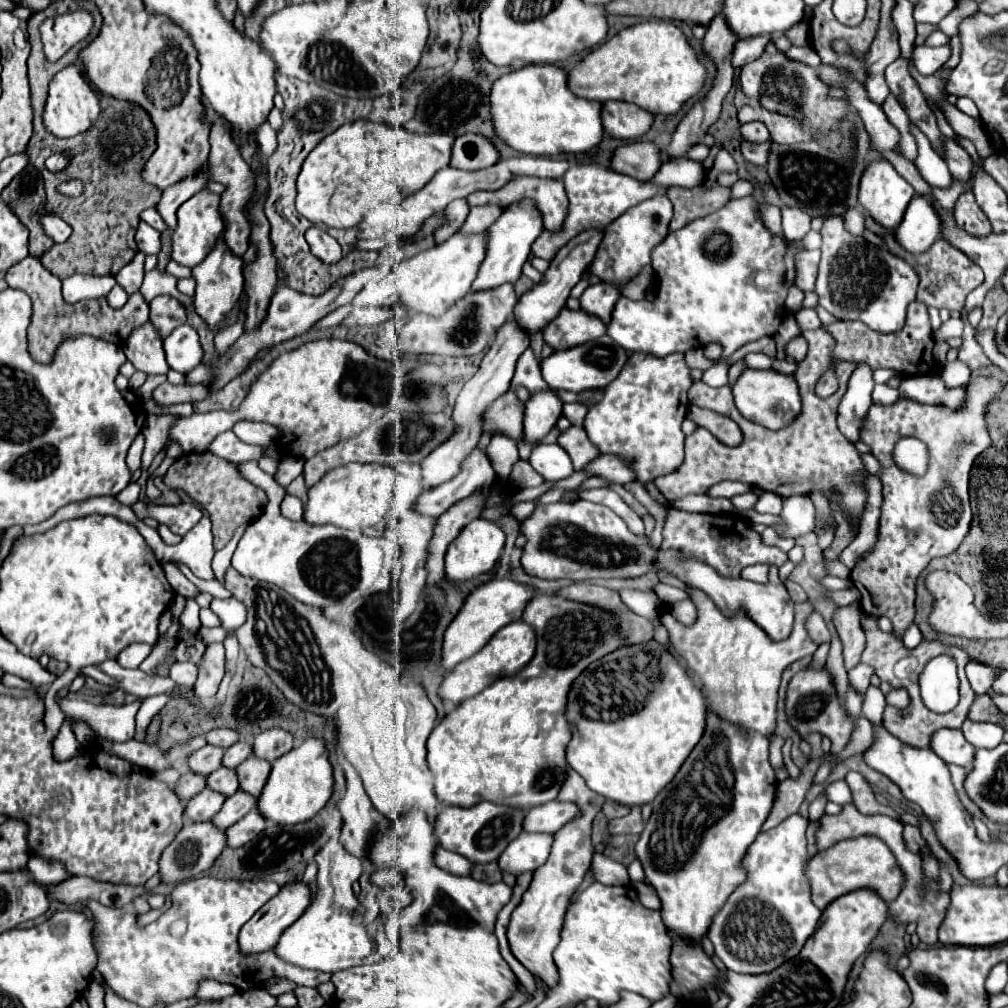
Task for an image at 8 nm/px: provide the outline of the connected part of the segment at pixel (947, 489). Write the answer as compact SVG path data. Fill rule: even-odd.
M975 377L969 385L969 399L967 405L959 411L951 411L947 407L935 407L935 405L921 405L913 399L897 399L893 405L875 405L869 409L865 423L859 431L859 439L869 445L871 455L881 465L881 485L883 485L883 505L881 505L881 521L879 521L879 535L877 543L873 549L869 549L855 565L851 571L851 581L853 585L861 591L861 607L867 615L873 617L887 617L893 623L893 635L897 639L903 639L905 631L913 623L915 617L915 579L917 575L929 565L931 559L935 557L945 557L951 555L967 535L969 523L971 523L971 507L969 507L969 495L967 495L967 485L969 485L969 469L973 465L973 459L987 449L989 437L983 421L985 407L1003 391L1001 383L993 377ZM899 437L917 437L929 447L929 469L923 477L909 477L903 473L893 457L891 449ZM865 591L871 597L873 609L865 609Z

